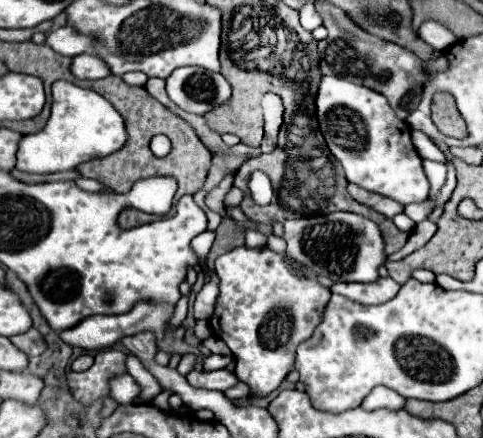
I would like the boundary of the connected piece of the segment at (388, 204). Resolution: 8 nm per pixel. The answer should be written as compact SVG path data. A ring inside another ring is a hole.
M349 184L347 186L347 192L351 194L353 200L357 200L357 202L361 202L361 204L365 204L365 206L377 210L377 212L381 212L387 218L393 218L395 214L401 214L403 212L403 206L399 202L395 202L391 198L385 198L381 194L367 192L367 190L363 190L363 188L355 186L355 184Z

